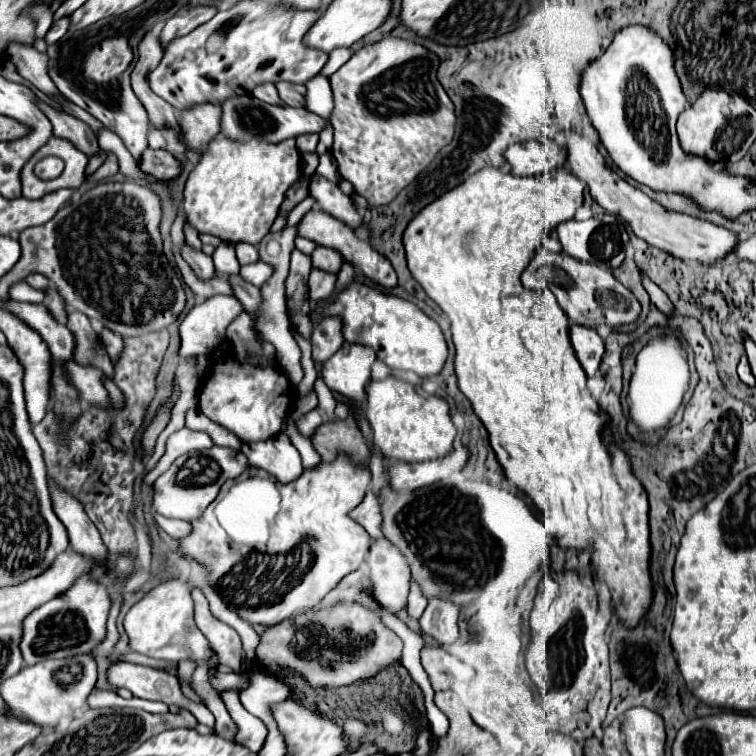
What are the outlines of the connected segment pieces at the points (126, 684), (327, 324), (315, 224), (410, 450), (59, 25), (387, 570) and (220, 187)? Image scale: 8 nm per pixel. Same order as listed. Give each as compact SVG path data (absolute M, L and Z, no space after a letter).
M113 662L107 670L107 682L117 686L117 688L127 688L133 692L137 698L145 700L159 700L165 704L175 704L179 708L187 708L193 712L193 716L201 722L207 724L209 728L215 722L213 714L209 708L201 704L189 702L179 688L179 682L175 676L171 676L165 670L157 670L151 666L141 666L141 664L131 664L131 662Z
M331 316L325 318L319 326L315 326L313 336L311 336L311 344L313 344L313 360L315 362L325 362L329 360L343 344L343 334L341 334L341 320Z
M311 208L311 210L301 218L301 222L297 224L297 234L303 236L303 238L309 238L309 240L313 240L313 242L317 242L317 244L321 244L321 246L329 246L329 248L339 250L345 260L349 260L353 266L359 266L359 268L363 270L363 274L365 274L367 278L371 278L373 282L377 282L377 284L381 284L381 286L385 286L385 288L393 288L393 286L397 284L397 274L395 274L391 262L385 260L377 250L373 250L369 242L359 240L349 226L345 226L341 220L333 218L331 214L325 214L323 210Z
M395 376L385 380L371 380L367 390L365 416L373 428L373 442L381 454L389 460L401 462L425 462L445 458L453 452L457 428L449 416L449 404L433 394L427 394L421 386L401 382Z
M61 18L61 20L55 20L53 22L53 26L49 28L49 32L45 34L45 42L47 44L53 44L53 42L57 42L65 32L67 32L67 28L69 28L69 18Z
M379 538L371 542L367 564L369 578L375 588L373 598L395 614L407 604L409 594L411 570L405 556L387 538Z
M225 136L213 138L205 152L199 158L199 164L191 170L185 192L183 192L183 210L189 224L197 232L213 234L225 242L249 242L259 244L261 238L269 232L271 224L279 214L279 206L285 198L285 190L301 176L301 152L295 148L295 140L285 140L281 144L265 142L233 142Z

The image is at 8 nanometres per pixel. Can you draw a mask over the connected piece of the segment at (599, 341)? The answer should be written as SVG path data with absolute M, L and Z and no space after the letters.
M571 326L569 328L569 338L575 348L577 360L581 362L585 374L591 378L599 370L601 358L605 354L605 342L603 338L593 330L585 326Z

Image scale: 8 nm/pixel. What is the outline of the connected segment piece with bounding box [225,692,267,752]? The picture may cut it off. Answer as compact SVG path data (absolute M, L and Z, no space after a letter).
M237 692L225 694L225 706L227 706L231 718L235 720L235 724L239 726L239 734L237 734L239 740L237 740L237 742L239 742L241 746L249 748L251 752L259 752L259 748L263 746L263 740L265 740L265 736L267 736L265 724L263 724L259 718L251 716L251 714L241 706Z

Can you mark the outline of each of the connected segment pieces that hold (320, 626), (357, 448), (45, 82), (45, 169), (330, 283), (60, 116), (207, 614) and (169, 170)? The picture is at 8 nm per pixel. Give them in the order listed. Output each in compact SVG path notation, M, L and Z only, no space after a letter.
M343 604L343 606L325 608L317 612L305 612L305 614L295 616L293 620L291 618L283 620L281 624L269 628L261 636L261 642L255 654L257 654L257 662L269 668L271 672L279 672L281 668L297 670L301 676L309 680L311 686L333 688L333 686L353 684L363 678L371 678L385 666L397 662L401 658L401 640L381 622L381 618L375 612L365 610L359 604Z
M351 414L345 420L335 418L333 424L321 424L313 432L311 442L325 462L333 460L341 450L351 454L357 462L365 462L369 458L369 446Z
M11 42L7 46L7 58L17 66L17 72L27 78L43 94L57 94L53 80L47 74L47 54L37 52L29 44Z
M47 158L35 166L35 174L45 180L51 180L51 178L59 176L61 172L63 172L63 162L57 158Z
M313 268L309 274L309 298L311 300L327 298L335 290L335 284L337 284L337 274Z
M37 100L37 104L47 114L47 118L51 120L51 124L53 124L53 136L71 140L87 156L93 156L93 154L99 152L97 136L91 130L91 126L87 126L83 120L79 120L79 118L75 118L75 116L63 112L63 110L57 110L57 108L49 106L43 100Z
M193 588L193 600L195 600L197 628L205 634L211 648L219 654L219 662L239 672L245 666L245 652L241 648L239 634L211 614L209 602L201 592L201 588Z
M145 150L143 160L141 160L141 168L165 182L173 182L175 178L181 176L183 172L183 164L167 150Z

